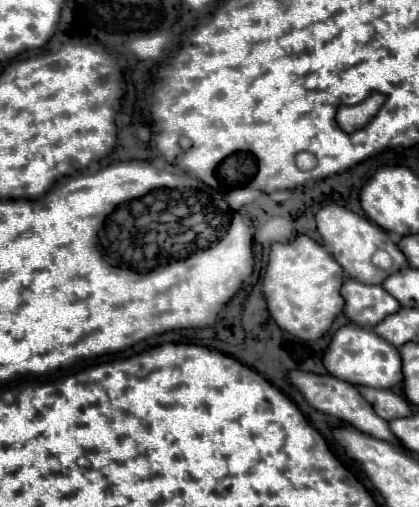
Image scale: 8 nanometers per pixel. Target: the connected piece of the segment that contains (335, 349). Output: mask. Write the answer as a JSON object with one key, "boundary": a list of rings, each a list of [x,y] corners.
{"boundary":[[[345,325],[337,329],[325,351],[323,363],[331,375],[357,387],[363,385],[375,389],[391,389],[401,383],[401,355],[397,347],[393,347],[391,343],[381,339],[373,329],[367,327]]]}

